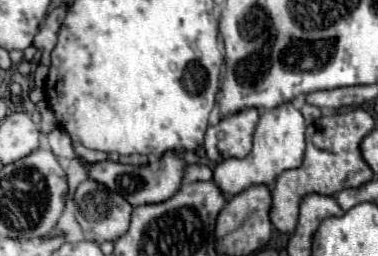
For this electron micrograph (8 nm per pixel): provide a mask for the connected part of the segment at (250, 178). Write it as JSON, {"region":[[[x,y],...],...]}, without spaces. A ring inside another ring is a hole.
{"region":[[[290,102],[280,104],[274,110],[268,110],[260,116],[258,126],[254,130],[254,144],[246,158],[228,158],[214,168],[214,184],[218,184],[224,196],[236,196],[238,192],[254,186],[266,184],[270,186],[284,170],[298,168],[304,156],[304,118],[300,110],[296,110]]]}

